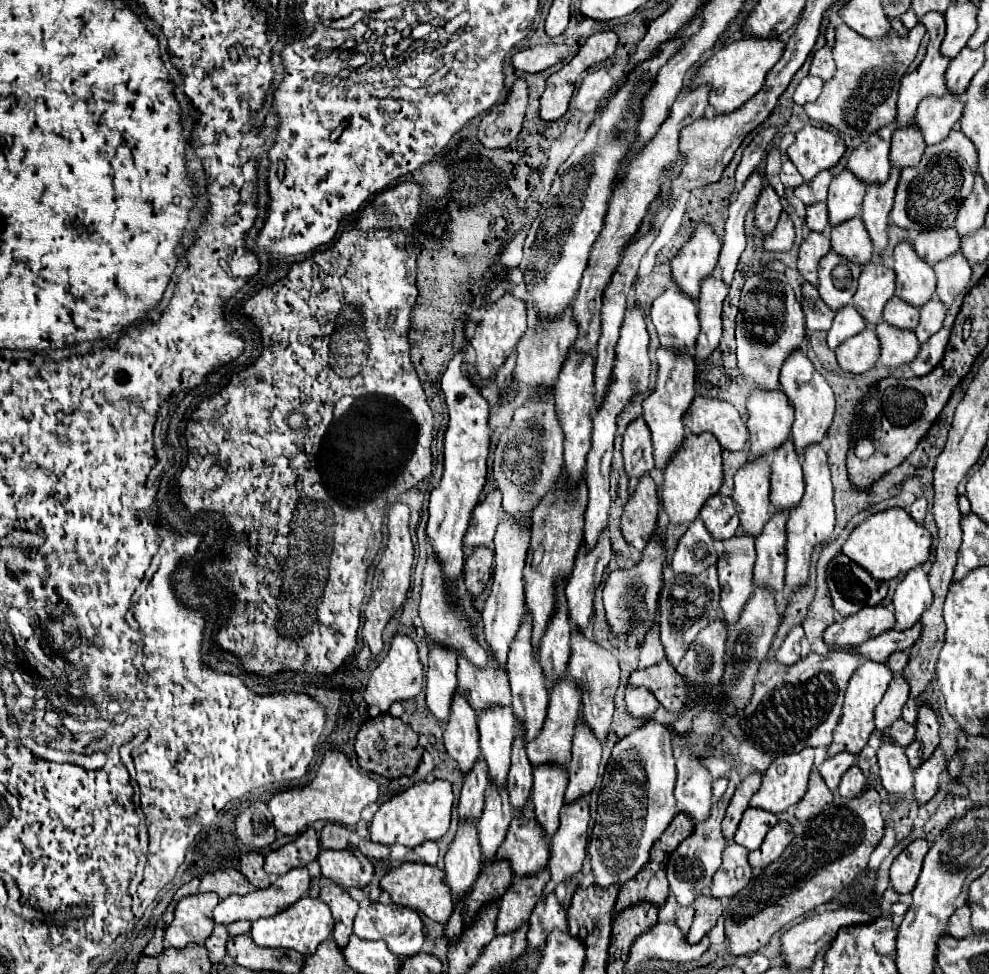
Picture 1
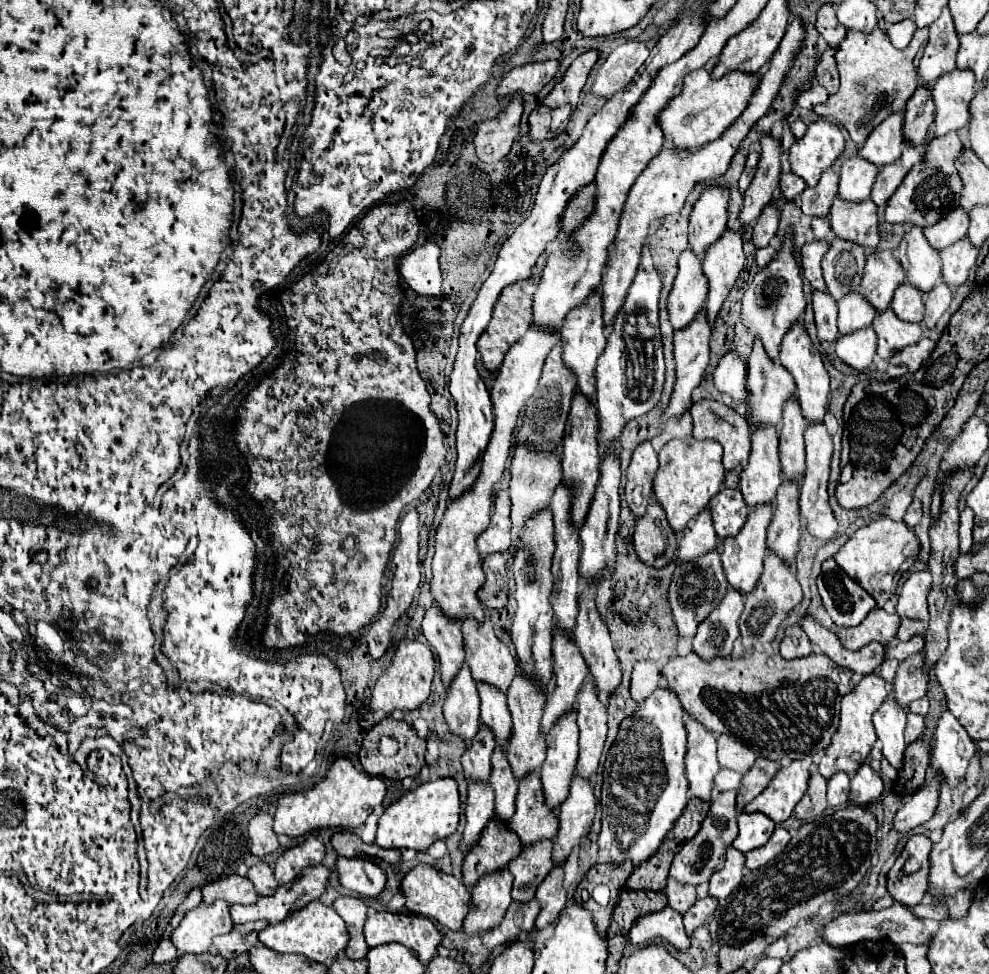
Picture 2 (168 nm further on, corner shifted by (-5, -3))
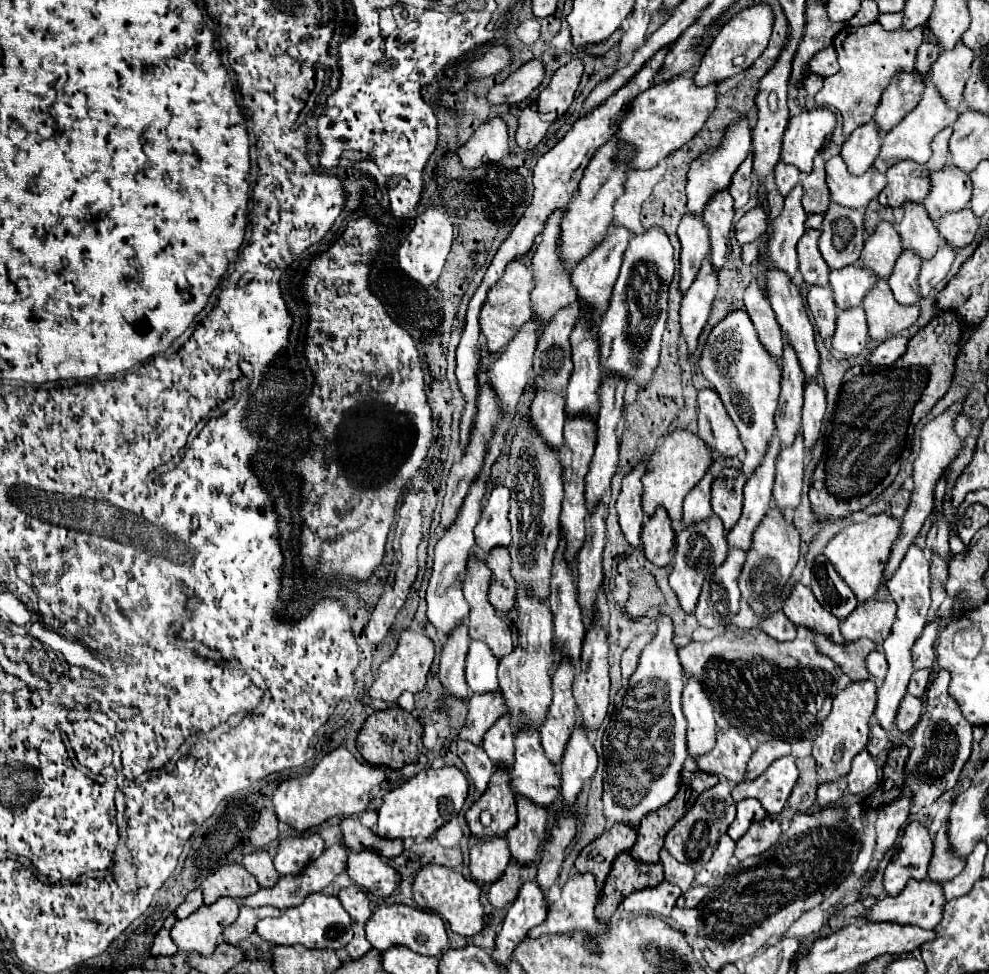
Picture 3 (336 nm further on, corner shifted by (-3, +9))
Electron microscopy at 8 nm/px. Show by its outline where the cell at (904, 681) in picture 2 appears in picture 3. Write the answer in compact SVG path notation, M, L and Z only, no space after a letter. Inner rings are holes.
M929 622L921 634L921 638L913 646L913 664L915 670L919 668L933 668L935 662L935 640L937 640L939 624Z

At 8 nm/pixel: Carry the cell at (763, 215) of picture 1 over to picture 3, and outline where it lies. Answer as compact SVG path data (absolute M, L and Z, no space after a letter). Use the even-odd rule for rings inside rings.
M755 206L747 214L743 214L743 218L735 224L735 238L743 246L747 242L757 242L757 238L761 238L761 234L765 234L765 230L767 230L765 208Z

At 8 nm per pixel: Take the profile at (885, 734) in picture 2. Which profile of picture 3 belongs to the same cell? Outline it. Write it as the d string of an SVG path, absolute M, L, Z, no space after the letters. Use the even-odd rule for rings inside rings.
M911 544L907 554L905 554L905 558L903 558L903 562L899 564L897 572L887 582L889 594L891 594L893 602L897 604L897 620L893 624L893 632L883 642L883 654L887 658L889 670L887 670L887 678L885 678L883 686L877 690L877 706L875 706L875 718L877 718L877 722L885 730L889 730L893 726L895 712L897 712L899 702L903 700L903 696L907 692L907 684L909 684L909 678L913 674L911 646L915 644L915 640L919 638L919 634L923 632L923 628L927 624L927 612L929 612L929 606L931 606L929 578L931 578L931 574L929 574L929 560L925 558L921 548Z

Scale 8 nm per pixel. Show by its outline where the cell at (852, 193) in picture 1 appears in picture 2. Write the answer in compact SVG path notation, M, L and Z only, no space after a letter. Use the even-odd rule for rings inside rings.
M855 156L843 162L839 180L839 198L845 202L865 202L869 200L871 186L877 178L877 166Z

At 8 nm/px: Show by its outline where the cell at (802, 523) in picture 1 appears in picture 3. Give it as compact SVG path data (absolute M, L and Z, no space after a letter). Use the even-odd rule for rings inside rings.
M819 374L811 380L805 382L805 404L803 404L803 436L805 436L805 446L811 452L821 426L823 426L823 416L825 416L825 388L819 384Z

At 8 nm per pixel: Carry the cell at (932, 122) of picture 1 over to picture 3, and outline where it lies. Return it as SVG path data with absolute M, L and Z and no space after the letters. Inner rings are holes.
M961 40L951 48L943 50L931 66L931 84L943 94L951 108L959 108L963 102L963 88L969 78L969 68L973 62L973 50Z

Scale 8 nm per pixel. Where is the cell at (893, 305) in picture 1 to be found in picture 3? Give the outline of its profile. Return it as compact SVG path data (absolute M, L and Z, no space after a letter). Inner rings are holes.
M903 250L893 266L891 276L889 276L889 286L899 304L915 304L917 302L919 270L921 270L919 254L911 254L911 250Z

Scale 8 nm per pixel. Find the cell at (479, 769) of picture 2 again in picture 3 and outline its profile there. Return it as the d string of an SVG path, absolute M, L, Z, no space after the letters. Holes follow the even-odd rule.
M501 690L495 694L471 694L467 706L469 706L469 712L459 738L465 738L475 744L481 744L483 734L489 730L489 726L497 718L509 712L507 704L503 702Z

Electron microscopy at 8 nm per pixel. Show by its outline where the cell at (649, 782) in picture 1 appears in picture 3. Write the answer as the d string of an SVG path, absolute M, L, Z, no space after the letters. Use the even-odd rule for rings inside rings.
M657 616L657 634L645 646L635 674L615 694L611 720L603 734L605 782L603 806L607 826L627 822L633 828L657 808L671 802L679 790L679 776L687 758L685 730L681 712L681 692L687 682L673 642L673 622L669 616Z

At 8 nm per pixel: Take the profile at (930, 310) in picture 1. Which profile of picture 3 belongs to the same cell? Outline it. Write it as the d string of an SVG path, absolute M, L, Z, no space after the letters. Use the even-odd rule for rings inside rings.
M945 242L945 244L941 244L941 248L937 250L937 254L933 258L923 262L923 268L919 274L919 286L921 286L923 296L927 296L931 292L931 288L935 288L947 276L953 260L955 260L955 250L951 250L951 246L947 246L947 242Z

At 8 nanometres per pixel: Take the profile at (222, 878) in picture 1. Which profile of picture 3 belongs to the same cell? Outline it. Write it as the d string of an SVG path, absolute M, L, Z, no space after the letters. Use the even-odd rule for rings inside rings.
M227 864L221 866L215 874L207 876L201 884L205 904L213 904L215 900L229 896L229 898L247 898L259 890L257 880L241 866L241 864Z

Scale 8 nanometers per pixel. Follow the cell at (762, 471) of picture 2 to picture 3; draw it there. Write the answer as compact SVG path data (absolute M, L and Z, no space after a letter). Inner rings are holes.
M745 310L729 312L707 336L705 348L699 358L701 374L711 382L711 386L721 396L727 414L735 422L739 436L745 444L745 460L741 470L745 476L751 476L753 470L761 464L767 444L775 432L775 410L779 398L779 382L781 382L781 364L777 358L771 358L759 336L755 334L755 326Z

